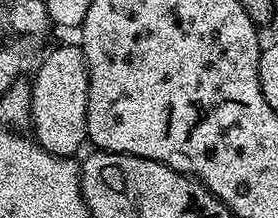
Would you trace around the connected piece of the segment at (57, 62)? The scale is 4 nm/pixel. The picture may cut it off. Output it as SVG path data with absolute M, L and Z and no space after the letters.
M66 43L63 47L54 47L42 59L30 86L30 122L34 127L32 138L38 146L48 153L59 155L65 159L77 156L82 143L87 142L86 122L88 121L88 65L84 61L81 46Z

